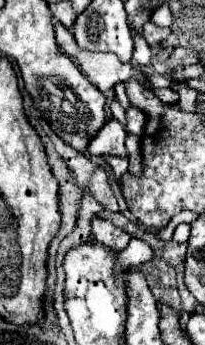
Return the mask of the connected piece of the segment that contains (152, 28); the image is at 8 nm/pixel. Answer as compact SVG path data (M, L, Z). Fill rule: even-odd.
M146 24L146 30L142 30L144 32L144 38L146 38L146 42L150 46L158 45L168 38L168 34L170 34L170 28L160 27L155 24Z

